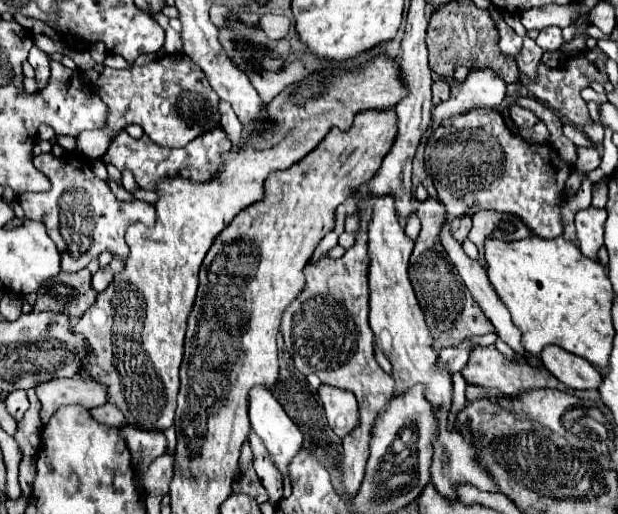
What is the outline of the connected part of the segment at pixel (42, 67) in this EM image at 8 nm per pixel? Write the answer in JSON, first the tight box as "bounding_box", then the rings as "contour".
{"bounding_box":[28,46,50,88],"contour":[[[32,46],[30,50],[30,56],[28,56],[28,62],[32,64],[32,68],[36,70],[36,78],[38,78],[38,86],[44,88],[46,82],[48,82],[48,76],[50,76],[50,56],[46,52],[42,52],[40,48]]]}

